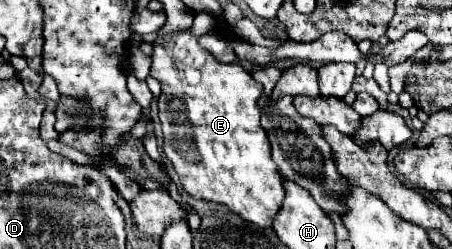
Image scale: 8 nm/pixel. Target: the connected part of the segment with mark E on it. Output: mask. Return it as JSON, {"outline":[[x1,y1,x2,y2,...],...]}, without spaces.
{"outline":[[190,28,168,34,156,42,150,58,150,76,162,84,158,110,164,132,164,154,178,172,182,188,194,198,226,204,244,220,254,222,260,228,268,228,274,212,278,212,284,200,284,188,282,176,278,176,278,170,270,160,270,142,266,140,266,132,262,132,260,126,260,110,256,106,256,98,262,96,262,84,256,82,242,68,242,64,224,64,216,60,212,52,198,44,198,38]]}

